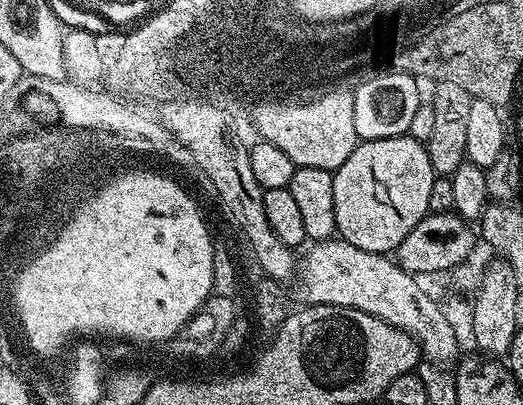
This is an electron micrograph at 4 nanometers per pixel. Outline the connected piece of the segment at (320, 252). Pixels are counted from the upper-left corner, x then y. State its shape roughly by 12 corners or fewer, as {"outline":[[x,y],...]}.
{"outline":[[338,238],[297,268],[304,305],[365,310],[430,363],[460,359],[443,308],[390,255]]}

